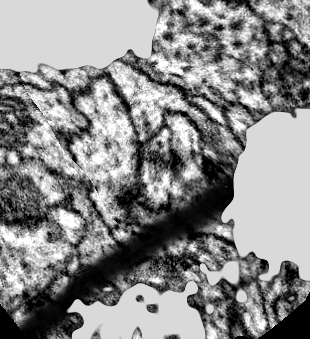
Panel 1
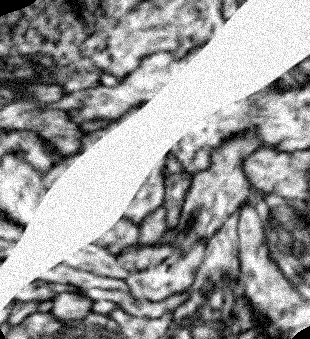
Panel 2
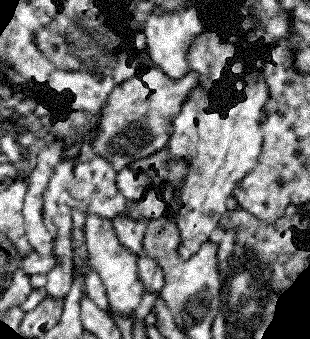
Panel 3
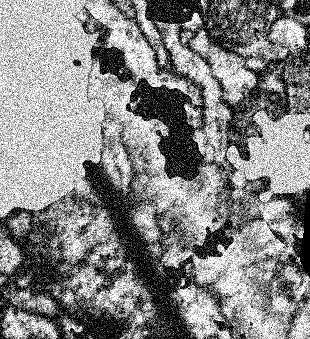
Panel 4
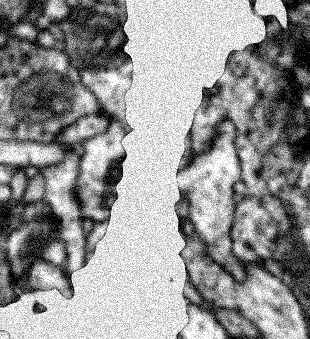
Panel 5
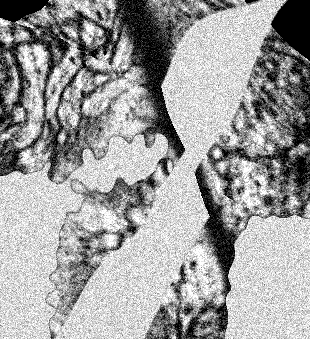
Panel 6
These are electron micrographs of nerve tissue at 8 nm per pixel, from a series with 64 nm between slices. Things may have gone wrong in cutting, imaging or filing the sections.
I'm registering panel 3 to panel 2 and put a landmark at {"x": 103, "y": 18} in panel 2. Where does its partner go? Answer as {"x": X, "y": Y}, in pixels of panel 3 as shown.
{"x": 301, "y": 196}

